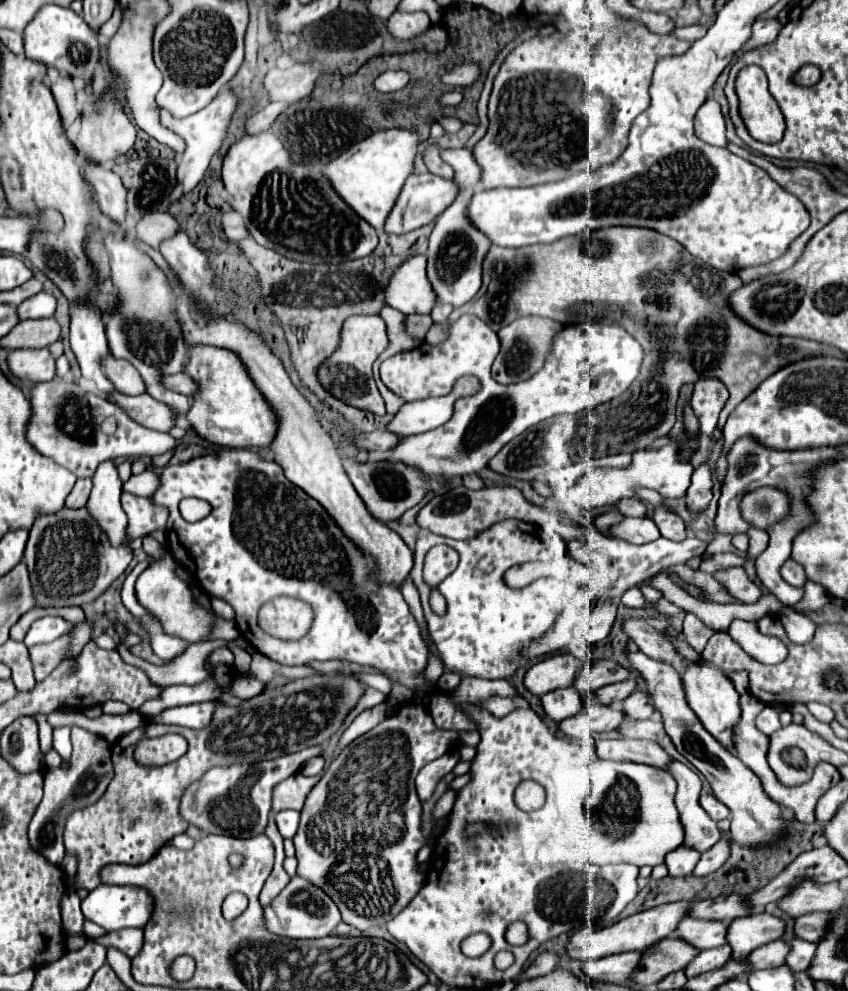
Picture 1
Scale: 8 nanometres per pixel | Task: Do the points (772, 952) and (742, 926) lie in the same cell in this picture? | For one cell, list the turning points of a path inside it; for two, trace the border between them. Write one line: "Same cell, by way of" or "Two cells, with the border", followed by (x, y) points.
Two cells, with the border (744, 960), (757, 947), (762, 947), (767, 943), (781, 939)

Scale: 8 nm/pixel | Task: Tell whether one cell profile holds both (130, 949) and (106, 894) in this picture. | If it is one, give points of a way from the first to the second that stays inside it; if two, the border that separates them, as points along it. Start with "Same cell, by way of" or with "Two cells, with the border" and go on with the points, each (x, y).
Two cells, with the border (108, 932), (118, 931), (126, 928), (139, 928), (144, 930)

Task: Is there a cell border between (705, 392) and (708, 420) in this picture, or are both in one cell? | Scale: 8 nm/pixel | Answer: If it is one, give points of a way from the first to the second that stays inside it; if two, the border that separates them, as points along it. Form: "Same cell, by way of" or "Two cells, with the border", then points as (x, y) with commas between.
Same cell, by way of (711, 406)

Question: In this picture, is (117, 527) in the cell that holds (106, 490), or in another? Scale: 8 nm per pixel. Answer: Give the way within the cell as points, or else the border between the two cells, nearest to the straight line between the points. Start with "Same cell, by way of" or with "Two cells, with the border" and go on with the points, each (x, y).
Same cell, by way of (118, 524)

